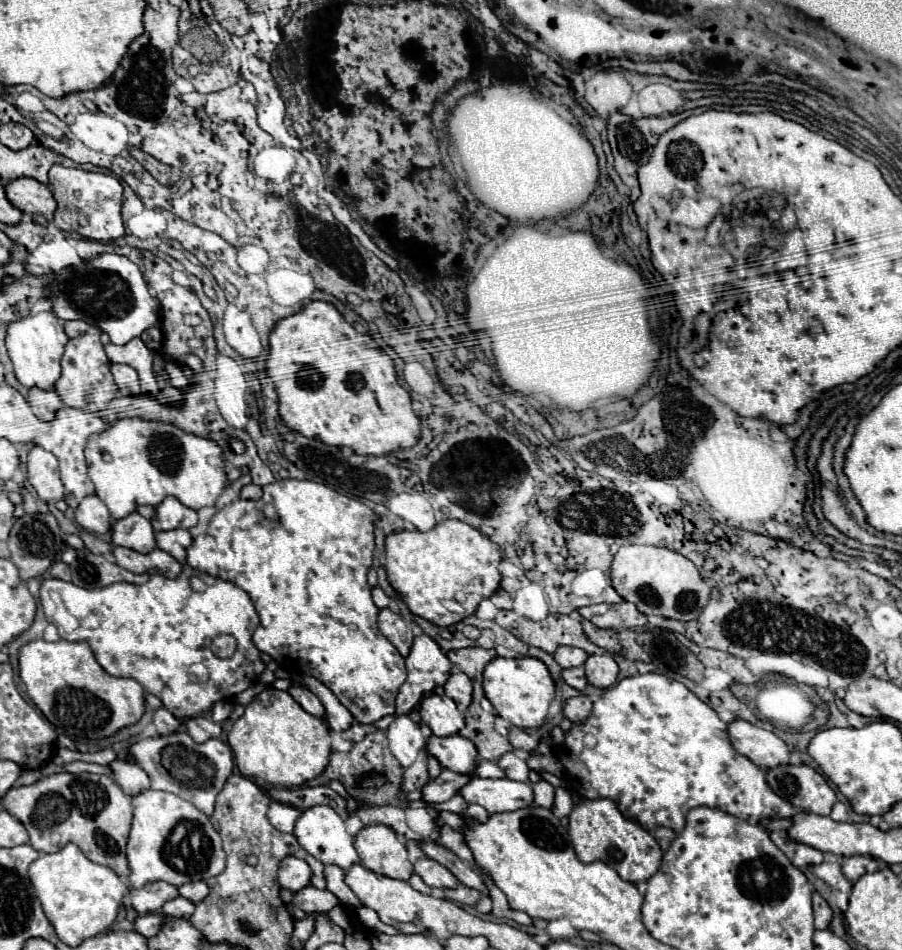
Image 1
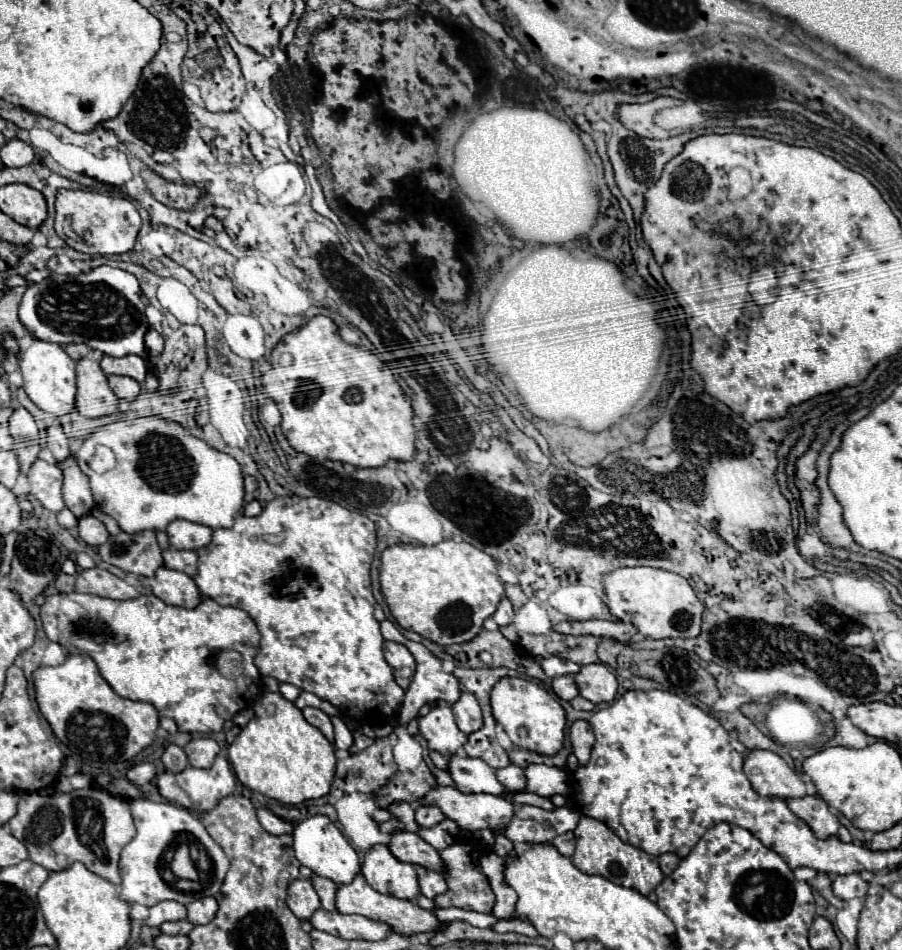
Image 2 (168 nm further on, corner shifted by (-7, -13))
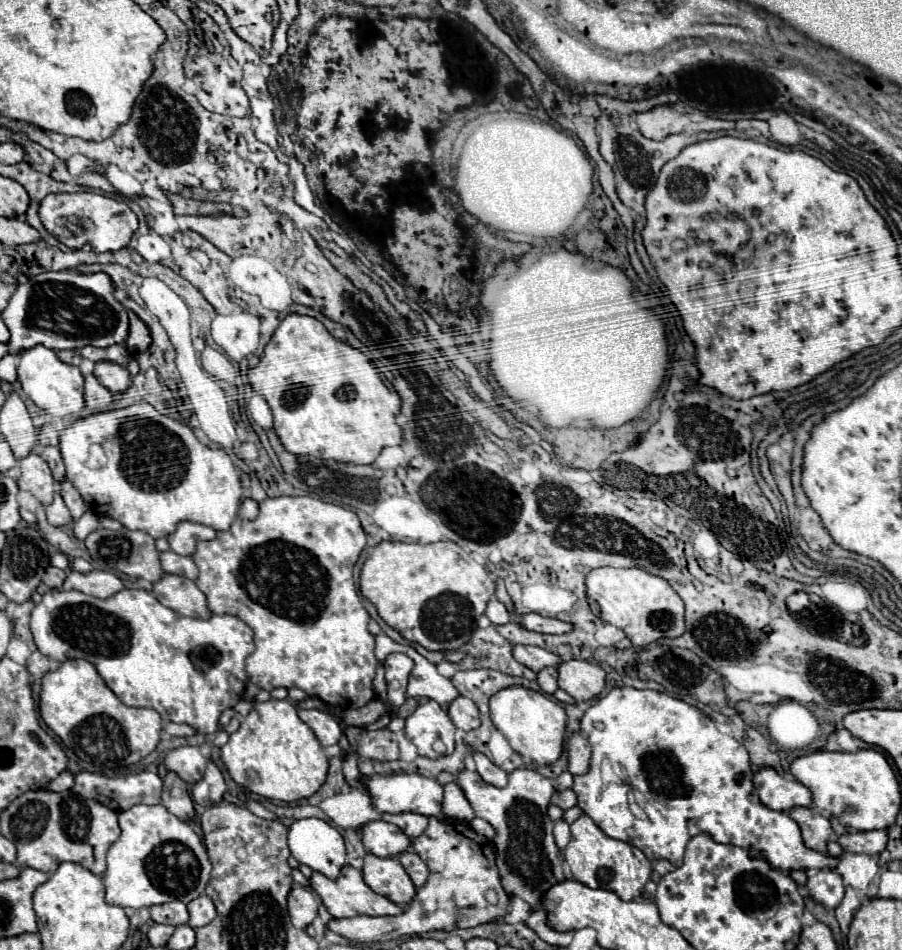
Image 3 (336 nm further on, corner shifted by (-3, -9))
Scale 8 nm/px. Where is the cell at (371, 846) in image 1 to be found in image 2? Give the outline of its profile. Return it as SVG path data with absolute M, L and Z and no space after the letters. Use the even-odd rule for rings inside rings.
M378 844L364 854L362 876L374 890L396 898L412 900L420 892L414 866L400 862L386 844Z

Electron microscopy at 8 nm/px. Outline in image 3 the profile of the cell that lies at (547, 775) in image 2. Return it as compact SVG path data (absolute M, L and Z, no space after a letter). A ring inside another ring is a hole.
M518 768L508 776L508 784L504 788L494 788L482 782L476 772L468 770L464 770L456 782L464 790L476 816L486 820L496 832L494 854L504 892L510 898L522 898L524 902L528 902L530 910L538 910L542 906L544 894L558 882L566 880L560 860L560 848L556 846L552 836L554 822L546 814L550 796L554 794L550 780L546 780L532 768Z

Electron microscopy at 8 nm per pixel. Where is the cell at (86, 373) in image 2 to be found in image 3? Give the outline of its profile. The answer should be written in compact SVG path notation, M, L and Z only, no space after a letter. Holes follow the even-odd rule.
M86 376L86 388L84 388L84 398L86 398L86 408L92 412L100 412L106 410L108 404L114 400L112 392L106 390L98 380L94 380L94 376Z

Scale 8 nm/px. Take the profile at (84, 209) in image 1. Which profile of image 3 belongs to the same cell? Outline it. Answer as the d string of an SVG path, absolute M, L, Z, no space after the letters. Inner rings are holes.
M96 192L50 194L42 200L38 214L44 228L54 238L58 238L68 248L76 250L90 246L90 250L94 252L116 252L120 248L126 248L132 234L138 230L138 218L126 202Z

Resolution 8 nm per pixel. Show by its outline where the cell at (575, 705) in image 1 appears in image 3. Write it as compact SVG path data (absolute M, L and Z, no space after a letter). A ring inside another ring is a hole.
M572 734L568 742L568 770L574 776L590 770L590 744L580 734Z

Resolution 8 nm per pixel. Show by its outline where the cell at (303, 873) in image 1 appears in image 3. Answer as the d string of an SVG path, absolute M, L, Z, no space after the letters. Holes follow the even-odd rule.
M294 886L288 896L288 912L290 912L292 924L304 930L318 916L318 900L310 890L302 886Z

